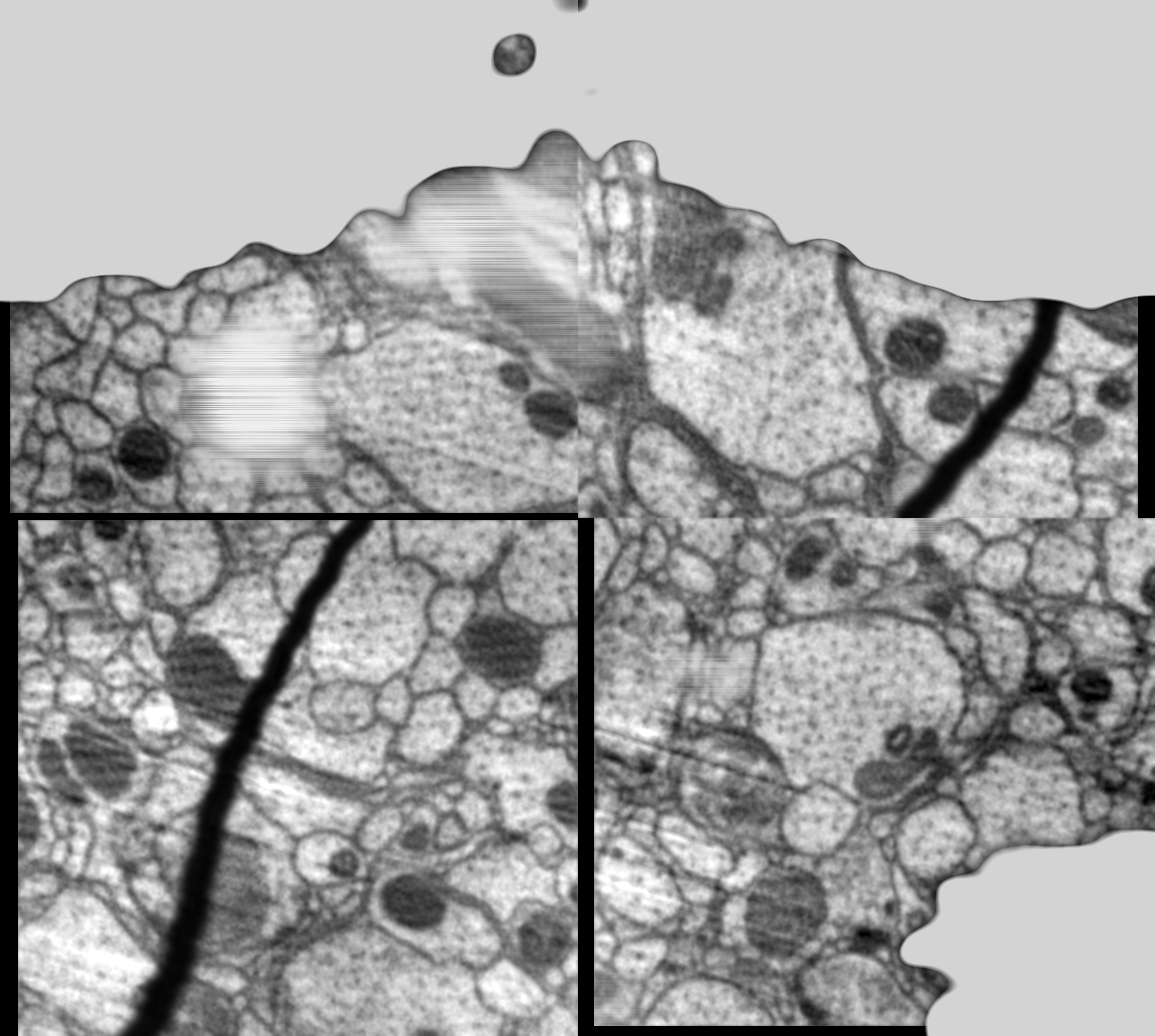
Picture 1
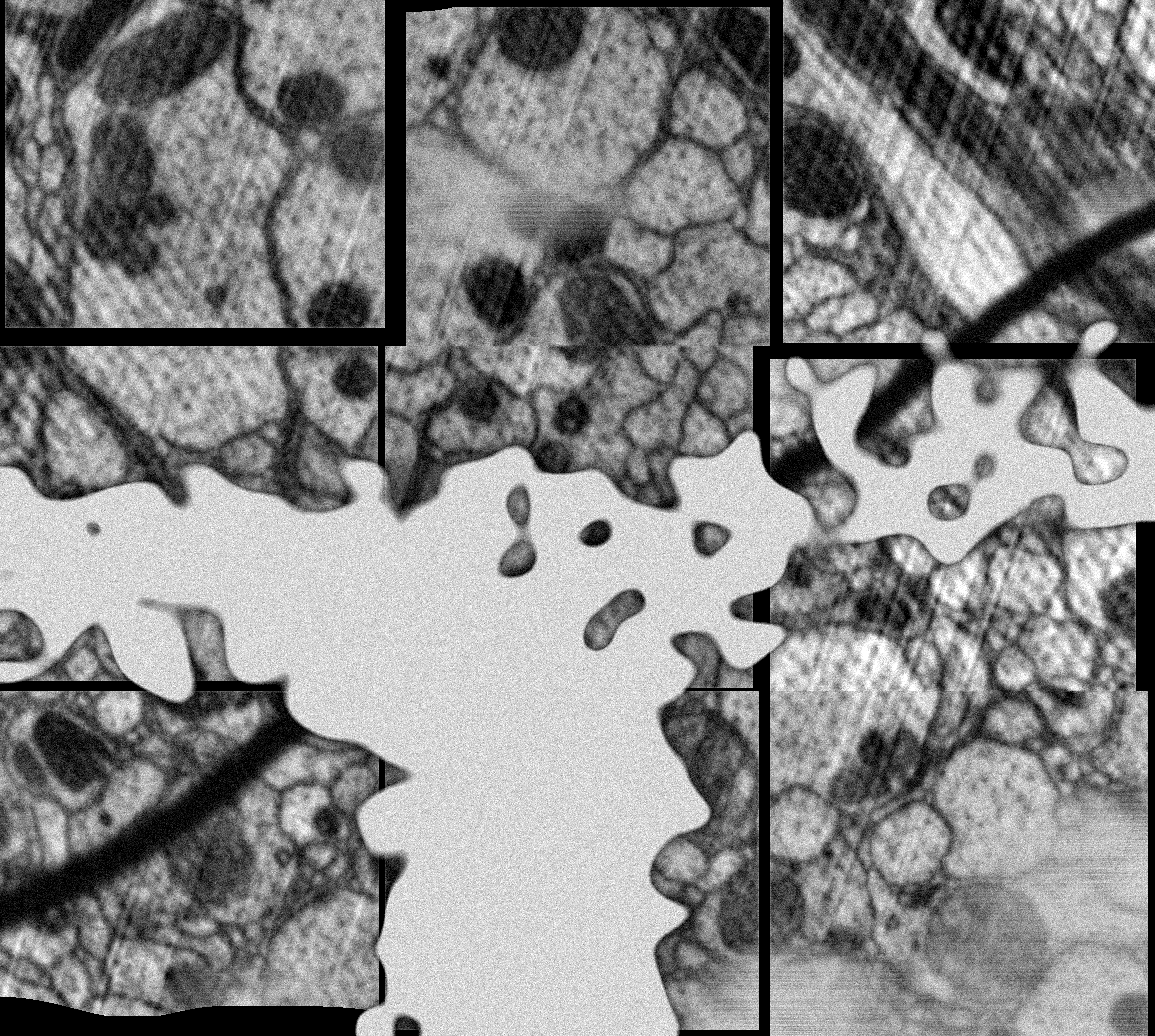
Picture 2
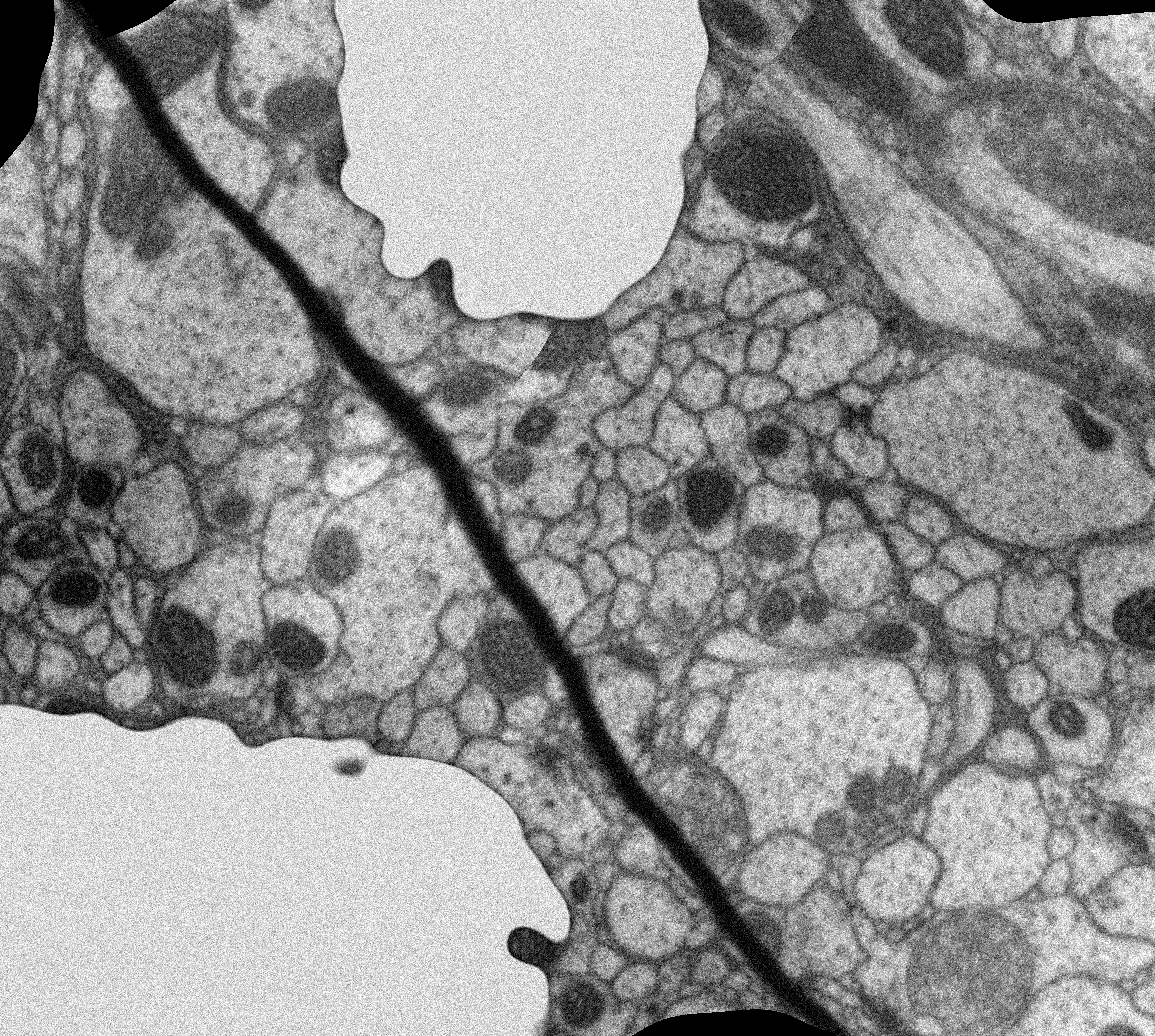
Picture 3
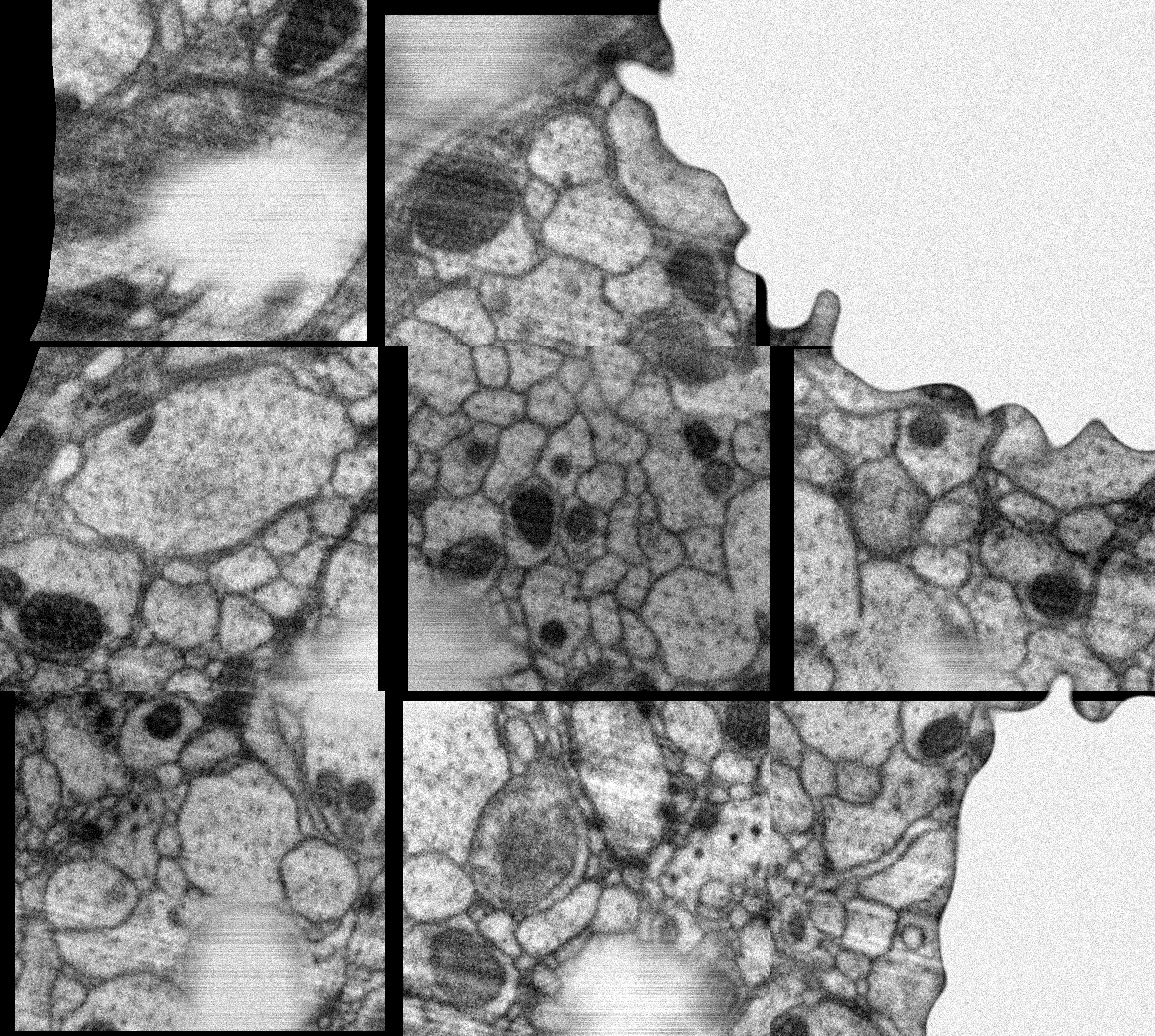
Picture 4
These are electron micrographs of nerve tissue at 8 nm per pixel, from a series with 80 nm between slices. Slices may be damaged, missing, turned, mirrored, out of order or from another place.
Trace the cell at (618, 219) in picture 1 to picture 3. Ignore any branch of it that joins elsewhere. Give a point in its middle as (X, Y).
(73, 139)

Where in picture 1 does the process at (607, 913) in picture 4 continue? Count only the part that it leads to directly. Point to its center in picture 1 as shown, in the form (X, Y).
(641, 827)

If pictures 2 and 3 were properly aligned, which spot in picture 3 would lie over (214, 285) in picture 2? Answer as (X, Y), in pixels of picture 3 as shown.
(236, 266)

